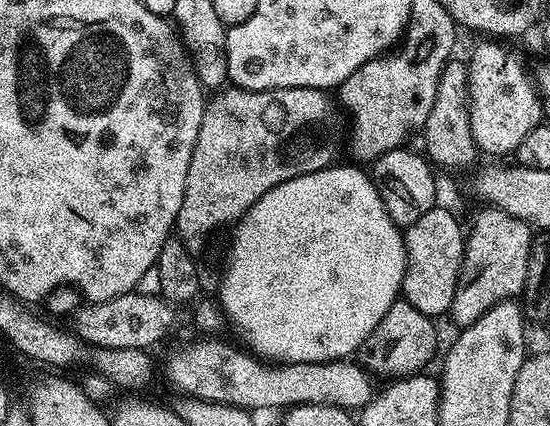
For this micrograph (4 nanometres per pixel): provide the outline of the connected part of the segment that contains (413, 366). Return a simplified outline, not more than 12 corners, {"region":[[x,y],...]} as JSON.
{"region":[[397,299],[360,344],[369,374],[419,374],[436,325]]}

